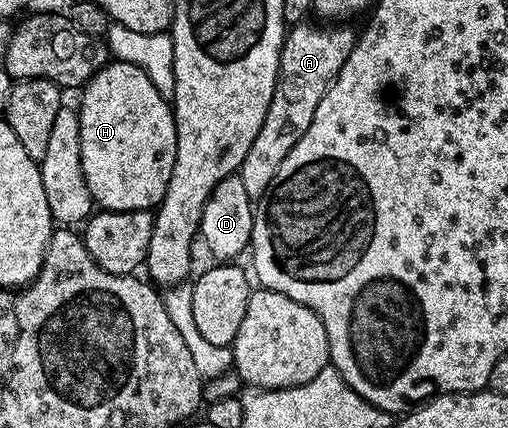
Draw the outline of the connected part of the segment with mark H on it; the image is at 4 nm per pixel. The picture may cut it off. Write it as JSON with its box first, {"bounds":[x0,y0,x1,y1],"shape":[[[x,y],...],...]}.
{"bounds":[79,59,176,212],"shape":[[[113,59],[92,75],[79,93],[80,129],[82,130],[82,174],[93,201],[110,212],[155,209],[164,201],[166,186],[176,161],[176,117],[169,101],[154,90],[154,82],[130,62]]]}

